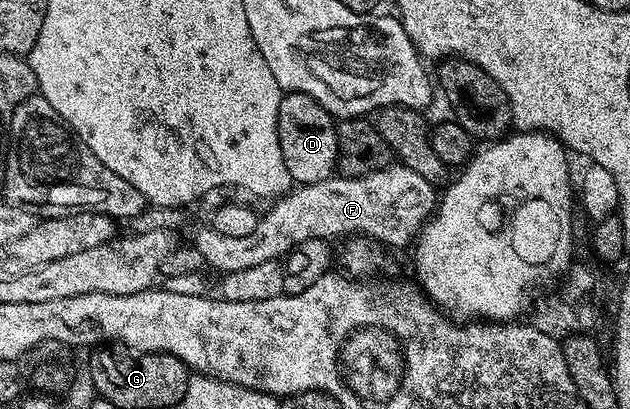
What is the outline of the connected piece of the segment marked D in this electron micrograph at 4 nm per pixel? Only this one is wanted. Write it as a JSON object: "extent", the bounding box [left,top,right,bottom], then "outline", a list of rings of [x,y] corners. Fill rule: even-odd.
{"extent":[278,91,338,184],"outline":[[[288,91],[283,94],[278,114],[278,140],[284,165],[288,165],[288,173],[295,184],[319,183],[335,174],[338,165],[338,123],[335,116],[329,115],[324,105],[312,101],[308,93]]]}

